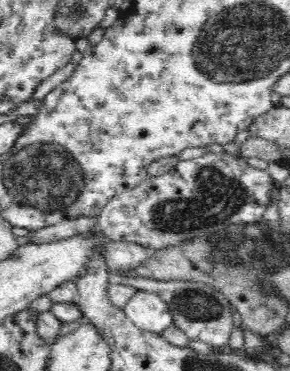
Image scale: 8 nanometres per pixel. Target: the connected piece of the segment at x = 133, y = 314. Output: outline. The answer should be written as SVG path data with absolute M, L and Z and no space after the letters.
M136 290L123 305L124 314L144 331L159 334L173 324L170 309L166 303L153 292Z

